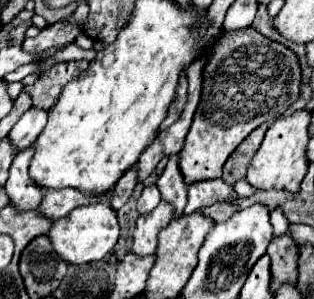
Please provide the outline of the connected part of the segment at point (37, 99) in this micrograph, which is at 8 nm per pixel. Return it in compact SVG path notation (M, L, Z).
M78 60L78 62L56 64L48 72L44 72L32 86L26 86L26 90L32 94L32 106L50 110L56 104L62 88L70 80L80 76L86 68L88 68L88 62L86 60Z

